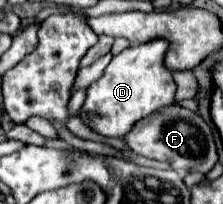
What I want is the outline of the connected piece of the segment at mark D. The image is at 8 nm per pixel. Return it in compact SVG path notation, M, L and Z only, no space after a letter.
M153 39L141 45L131 45L111 59L105 73L87 87L83 113L99 113L97 119L87 121L93 131L105 137L123 137L141 117L147 117L149 113L175 103L177 83L173 79L173 71L165 67L167 49L169 41Z

